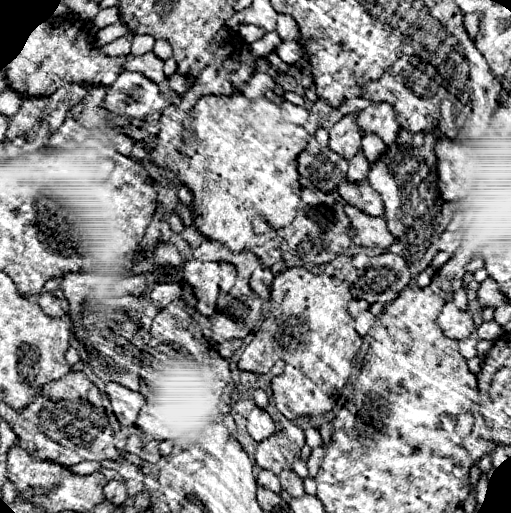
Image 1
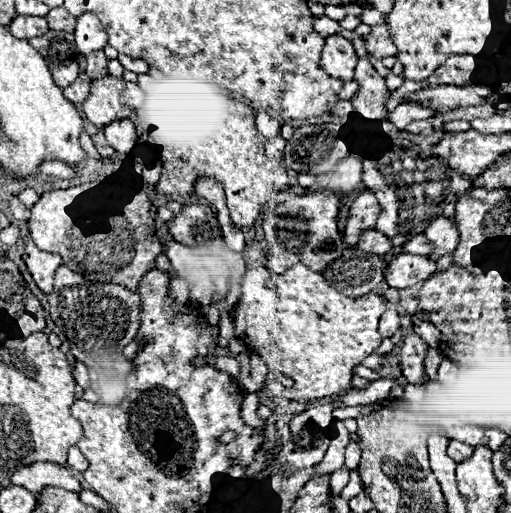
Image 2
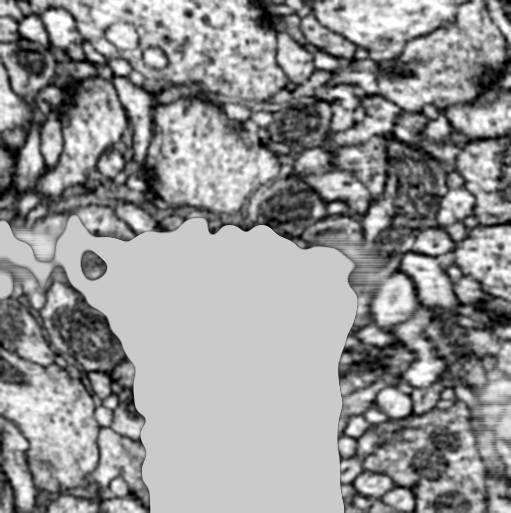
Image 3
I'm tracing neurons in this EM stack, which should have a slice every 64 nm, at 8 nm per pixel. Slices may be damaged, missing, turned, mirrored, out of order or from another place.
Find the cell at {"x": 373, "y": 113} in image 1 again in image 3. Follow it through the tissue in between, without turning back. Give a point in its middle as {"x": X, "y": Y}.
{"x": 457, "y": 205}

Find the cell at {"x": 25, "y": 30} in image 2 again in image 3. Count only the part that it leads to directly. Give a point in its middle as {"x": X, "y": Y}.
{"x": 2, "y": 30}

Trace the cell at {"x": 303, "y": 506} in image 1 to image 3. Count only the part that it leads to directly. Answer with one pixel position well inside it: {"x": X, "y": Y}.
{"x": 63, "y": 32}

